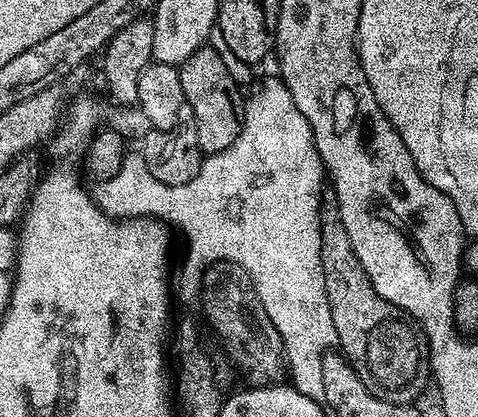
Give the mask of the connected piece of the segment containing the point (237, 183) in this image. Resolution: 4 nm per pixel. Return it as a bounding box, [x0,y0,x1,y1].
[94,73,325,394]

